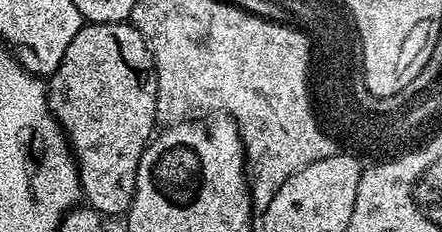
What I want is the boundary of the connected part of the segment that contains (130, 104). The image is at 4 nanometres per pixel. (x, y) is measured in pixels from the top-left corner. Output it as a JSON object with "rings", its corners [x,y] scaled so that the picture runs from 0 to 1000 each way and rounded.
{"rings":[[[294,91],[190,103],[174,155],[165,155],[156,207],[147,207],[138,276],[113,323],[106,444],[133,547],[152,582],[170,707],[179,720],[179,810],[195,884],[233,931],[285,927],[287,901],[301,879],[301,828],[310,810],[310,707],[319,707],[319,672],[355,543],[351,263],[314,125],[299,112]]]}

